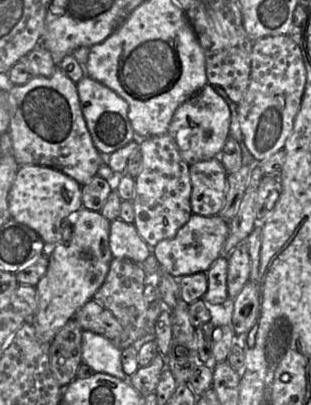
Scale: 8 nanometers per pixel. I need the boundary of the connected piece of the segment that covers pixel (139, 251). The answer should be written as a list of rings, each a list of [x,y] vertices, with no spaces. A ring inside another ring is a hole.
[[[120,218],[110,223],[109,246],[113,258],[127,259],[136,264],[142,264],[152,253],[152,248],[140,237],[135,225],[126,223]]]

